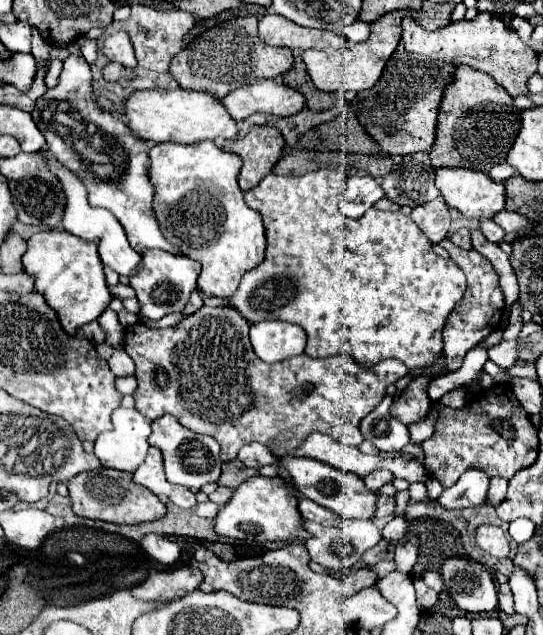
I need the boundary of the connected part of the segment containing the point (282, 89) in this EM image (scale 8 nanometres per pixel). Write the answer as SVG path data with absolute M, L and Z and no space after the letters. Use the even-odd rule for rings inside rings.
M260 80L232 90L220 100L234 120L244 120L254 112L268 112L274 116L292 116L304 108L304 96L282 82Z

